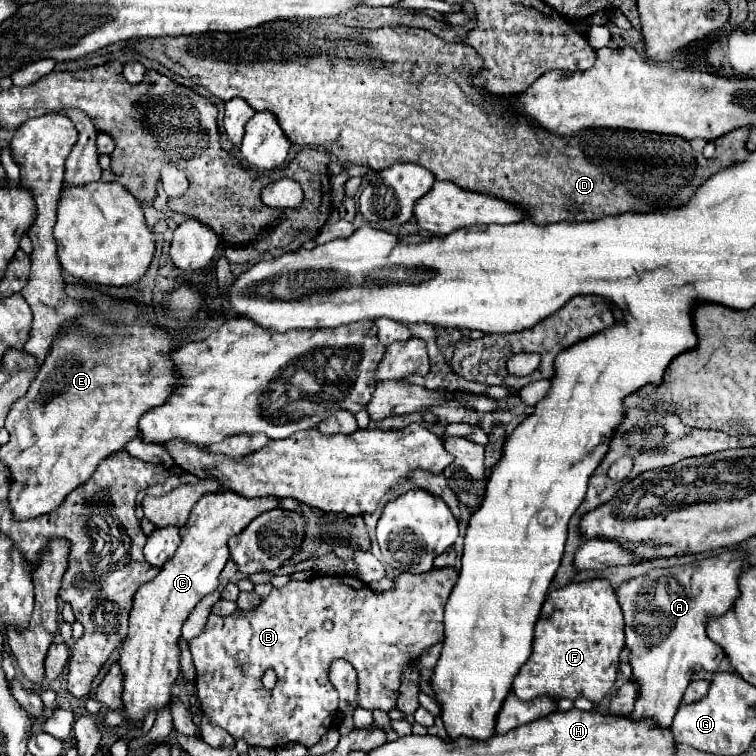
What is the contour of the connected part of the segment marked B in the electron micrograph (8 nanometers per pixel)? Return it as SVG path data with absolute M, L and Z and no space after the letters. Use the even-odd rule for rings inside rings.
M455 567L431 569L431 571L421 573L421 575L401 573L395 579L393 591L385 591L385 593L371 591L369 585L361 583L361 579L351 577L351 575L349 577L347 575L323 575L323 577L315 577L315 579L309 579L309 581L295 581L293 579L293 581L289 581L283 587L273 588L271 595L267 599L263 599L263 603L257 609L251 609L251 611L237 609L235 613L231 613L227 617L219 617L219 615L211 613L209 619L207 619L205 629L201 631L201 635L189 641L191 653L193 653L193 661L195 661L195 669L197 669L197 697L201 701L203 717L207 717L211 723L223 727L225 731L229 731L235 739L245 739L251 747L279 749L279 747L283 747L287 743L301 743L305 747L313 747L329 731L329 727L333 725L333 719L335 719L339 697L337 697L335 687L329 683L329 667L331 667L331 661L335 661L335 659L349 661L355 667L355 671L359 673L359 707L369 709L369 711L381 709L381 711L387 713L389 709L395 707L395 699L397 699L399 685L401 685L401 669L407 667L409 663L413 663L425 649L429 649L431 645L443 641L443 607L445 607L445 603L449 599L449 593L451 593L457 577L459 577L459 571ZM267 669L273 669L275 675L277 675L277 683L275 683L275 687L271 691L265 691L263 685L261 685L261 677L265 675Z

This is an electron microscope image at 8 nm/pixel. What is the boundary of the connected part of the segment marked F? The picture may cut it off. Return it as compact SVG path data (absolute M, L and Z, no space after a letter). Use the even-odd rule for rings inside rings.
M587 579L551 591L535 625L531 659L525 661L513 679L515 695L521 701L531 701L539 695L575 699L575 691L581 691L585 699L601 703L615 685L619 653L625 647L623 627L617 595L607 579Z

